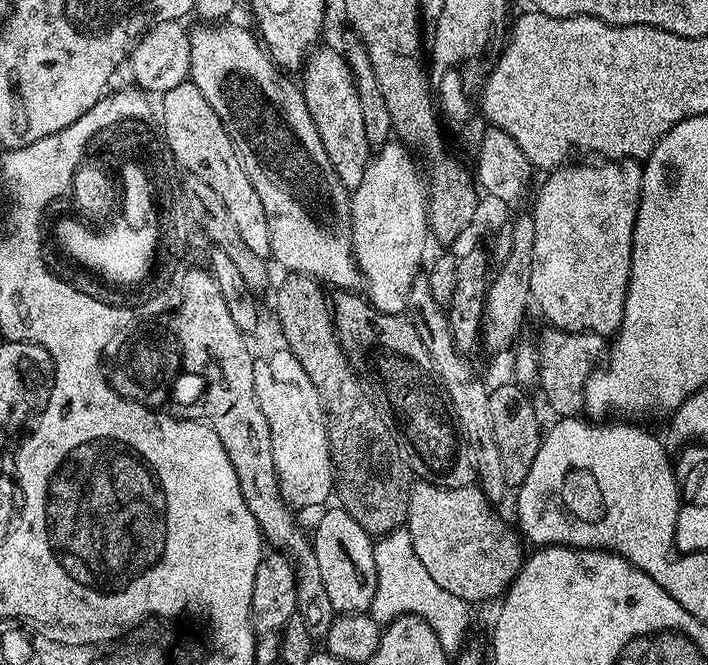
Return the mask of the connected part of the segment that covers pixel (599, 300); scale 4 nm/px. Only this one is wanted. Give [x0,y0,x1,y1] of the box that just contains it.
[530,160,644,338]

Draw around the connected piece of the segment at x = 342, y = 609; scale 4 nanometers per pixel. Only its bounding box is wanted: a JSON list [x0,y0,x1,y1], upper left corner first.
[311,506,376,614]

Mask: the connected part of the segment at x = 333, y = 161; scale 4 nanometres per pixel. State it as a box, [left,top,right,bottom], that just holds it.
[303,46,370,190]

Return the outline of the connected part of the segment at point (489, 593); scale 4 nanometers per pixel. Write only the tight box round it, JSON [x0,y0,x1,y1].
[406,482,526,602]

